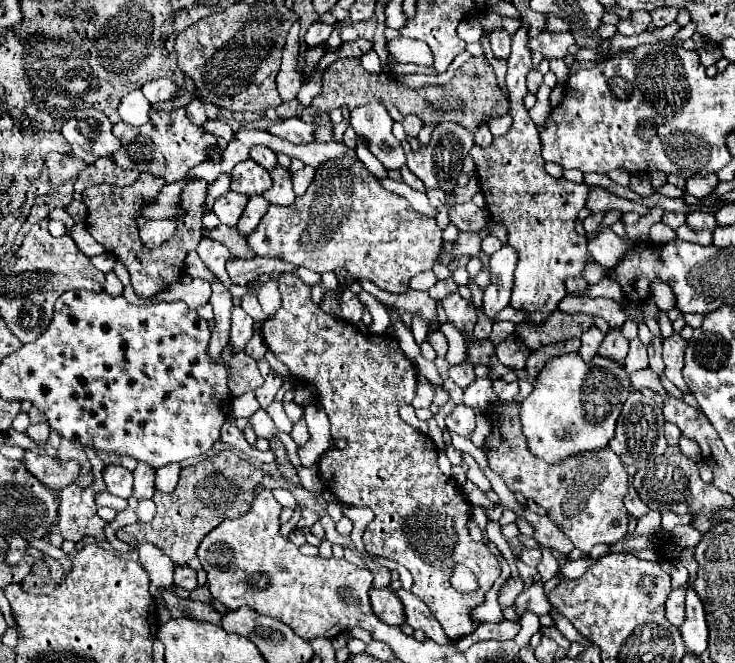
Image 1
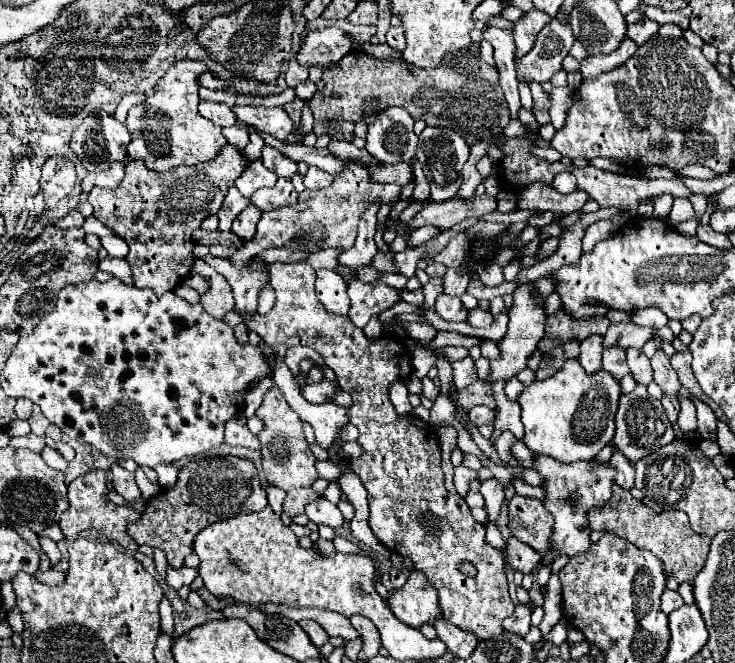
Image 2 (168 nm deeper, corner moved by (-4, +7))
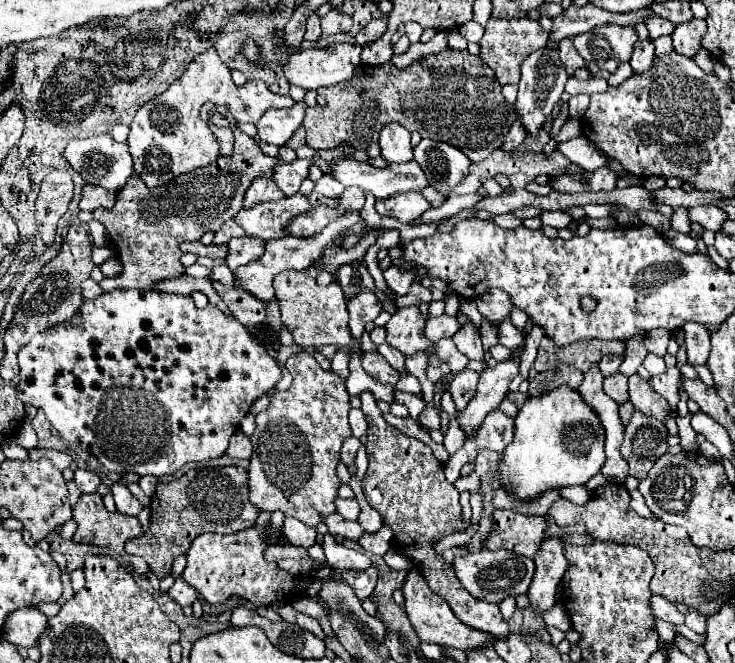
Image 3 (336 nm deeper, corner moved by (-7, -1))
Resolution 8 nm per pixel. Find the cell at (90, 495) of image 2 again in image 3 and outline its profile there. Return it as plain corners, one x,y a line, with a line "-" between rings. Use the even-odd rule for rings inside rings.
95,492
95,494
83,494
83,496
77,500
77,504
73,506
73,520
77,522
77,532
75,532
75,536
73,536
73,542
77,542
77,544
80,545
80,552
82,548
82,553
86,553
84,561
87,554
109,555
113,556
113,558
117,558
123,568
125,568
125,564
128,564
134,572
141,574
141,576
149,574
147,562
143,562
141,558
131,556
131,554
127,554
127,552
123,550
123,546
125,546
127,540
131,540
131,538
135,538
135,536
141,536
141,524
139,524
139,520
137,520
135,516
125,516
125,514
117,514
117,512
107,512
105,506
103,506
101,494

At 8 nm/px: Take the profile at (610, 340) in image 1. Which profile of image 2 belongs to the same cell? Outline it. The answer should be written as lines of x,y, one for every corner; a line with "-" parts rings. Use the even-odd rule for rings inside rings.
610,346
604,348
604,356
602,356
602,366
604,370
608,370
610,374
614,374
614,378
624,378
630,370
626,364
626,350
620,346

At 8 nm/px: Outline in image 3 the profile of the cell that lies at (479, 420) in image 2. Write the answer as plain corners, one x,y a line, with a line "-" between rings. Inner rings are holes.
493,410
483,426
479,428
477,436
475,438
467,438
463,448
457,450
455,458
449,458
451,464
447,462
445,464
445,472
447,472
447,478
449,480
455,480
457,474
459,474
459,468
467,462
467,460
473,460
475,454
481,450
481,448
489,448
489,450
495,450
495,452
503,452
505,446
511,442
513,438
513,430
515,430
515,420
507,414
503,414
501,410

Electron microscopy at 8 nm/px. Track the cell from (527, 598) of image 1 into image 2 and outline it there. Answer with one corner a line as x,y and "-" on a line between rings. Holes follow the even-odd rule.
534,602
518,604
516,610
514,610
514,614
506,618
506,622
504,622
504,630
514,632
514,634
520,634
520,636
526,636
528,630
530,630
530,616
532,616
534,608
536,608

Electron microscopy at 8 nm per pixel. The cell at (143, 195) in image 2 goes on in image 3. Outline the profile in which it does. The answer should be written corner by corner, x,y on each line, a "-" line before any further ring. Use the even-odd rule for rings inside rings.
235,130
235,150
231,158
217,158
211,166
203,170
193,170
191,174
181,174
171,186
147,188
143,180
133,174
123,190
117,192
115,206
111,210
95,210
93,216
99,220
111,238
113,248
119,254
123,272
115,278
105,278
99,282
103,292
113,292
117,288
155,288
155,282
181,276
185,266
179,262
179,244
187,240
199,240
205,232
215,232
243,208
243,194
251,182
259,176
273,176
273,168
279,158
265,156
259,144

